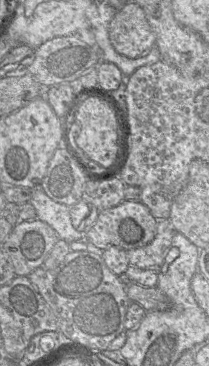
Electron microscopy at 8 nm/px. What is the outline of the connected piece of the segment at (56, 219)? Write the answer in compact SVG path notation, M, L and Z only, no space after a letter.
M42 187L31 188L34 190L30 203L36 210L37 219L49 224L57 232L59 239L68 243L87 240L86 233L79 232L73 227L68 205L52 200Z

